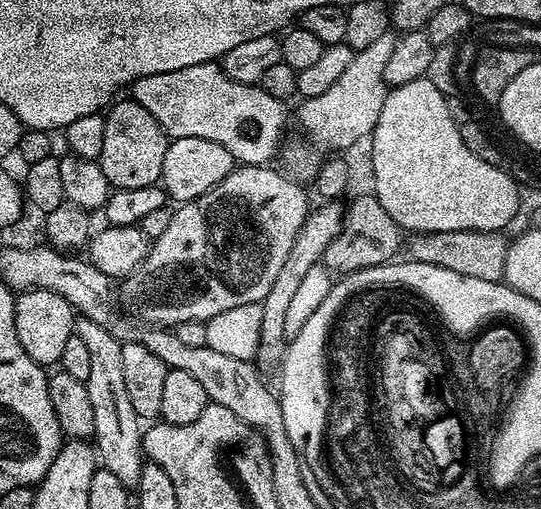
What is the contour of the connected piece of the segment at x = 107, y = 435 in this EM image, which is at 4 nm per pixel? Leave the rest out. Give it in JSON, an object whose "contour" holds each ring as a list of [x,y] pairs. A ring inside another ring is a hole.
{"contour":[[[82,315],[76,316],[74,336],[82,339],[89,350],[89,379],[86,382],[93,403],[93,444],[98,464],[110,471],[128,491],[133,491],[141,479],[145,458],[141,419],[137,411],[133,411],[133,403],[129,403],[129,394],[125,392],[124,362],[121,360],[124,342],[109,335],[101,323],[93,323],[93,319]]]}

